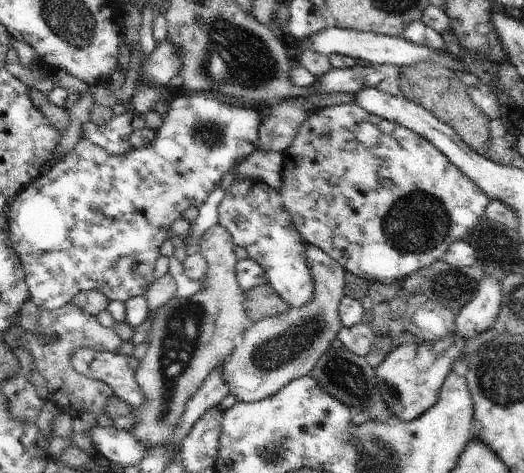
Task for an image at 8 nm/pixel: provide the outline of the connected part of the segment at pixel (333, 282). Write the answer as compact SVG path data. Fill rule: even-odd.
M304 242L306 260L312 274L314 298L306 306L288 309L286 314L271 316L245 329L232 354L224 360L222 376L237 401L258 402L276 394L289 382L309 375L337 338L342 328L339 304L344 294L346 271L318 246Z

